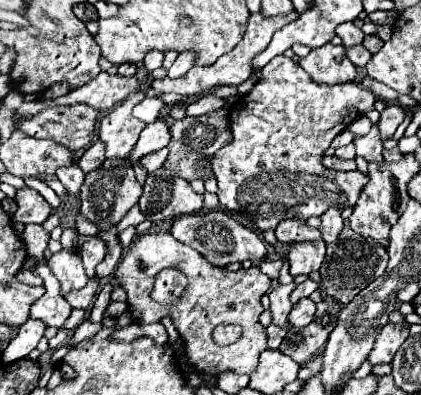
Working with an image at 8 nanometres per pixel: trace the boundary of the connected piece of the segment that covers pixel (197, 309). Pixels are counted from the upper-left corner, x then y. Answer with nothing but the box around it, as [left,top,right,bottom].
[115,232,271,374]

